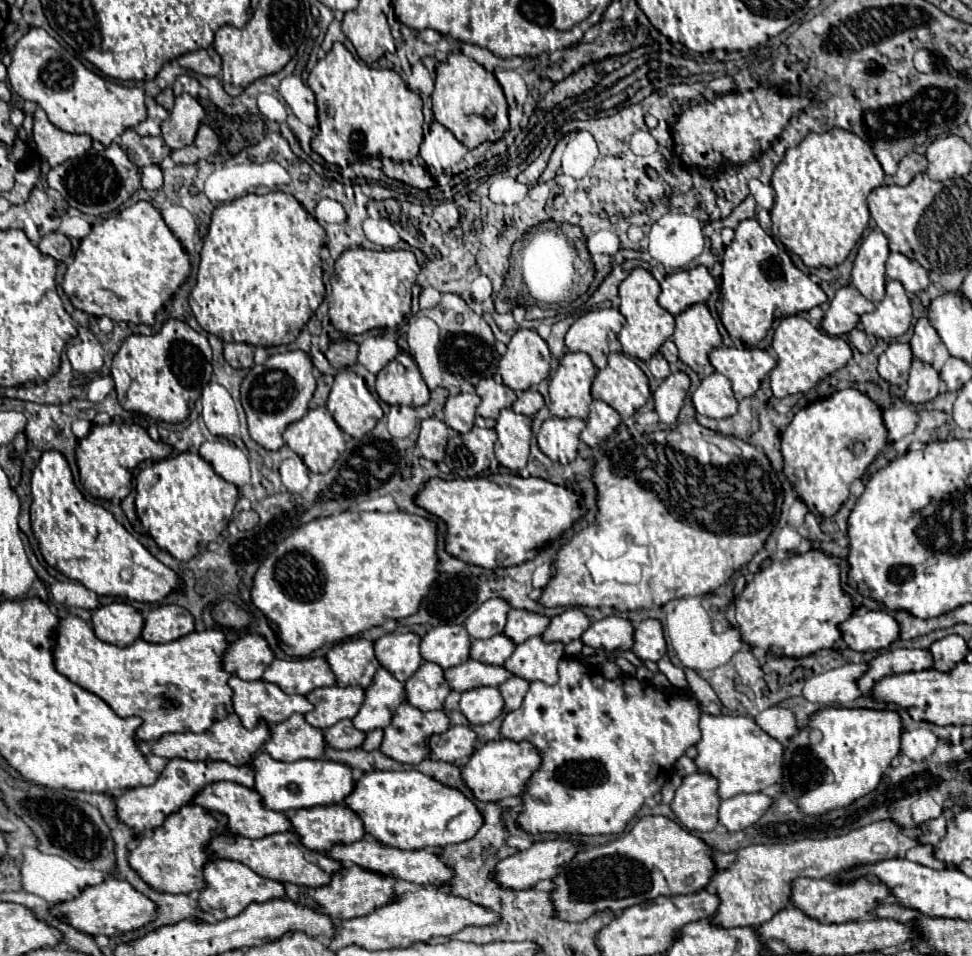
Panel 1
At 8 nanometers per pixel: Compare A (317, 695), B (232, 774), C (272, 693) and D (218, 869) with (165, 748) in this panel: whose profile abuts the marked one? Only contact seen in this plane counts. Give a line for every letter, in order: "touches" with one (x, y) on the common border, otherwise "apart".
A: apart
B: touches (210, 760)
C: touches (246, 727)
D: apart

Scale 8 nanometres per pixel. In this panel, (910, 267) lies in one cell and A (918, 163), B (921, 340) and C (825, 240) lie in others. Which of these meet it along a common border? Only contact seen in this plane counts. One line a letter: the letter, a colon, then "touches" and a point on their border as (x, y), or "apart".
A: apart
B: apart
C: apart

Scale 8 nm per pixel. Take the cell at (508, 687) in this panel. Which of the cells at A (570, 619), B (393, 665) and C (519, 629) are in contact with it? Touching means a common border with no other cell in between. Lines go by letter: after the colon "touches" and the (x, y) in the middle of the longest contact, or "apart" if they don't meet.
A: apart
B: apart
C: apart

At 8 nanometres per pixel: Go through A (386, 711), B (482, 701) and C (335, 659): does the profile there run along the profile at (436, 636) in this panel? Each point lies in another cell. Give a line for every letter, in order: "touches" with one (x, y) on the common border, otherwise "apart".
A: apart
B: apart
C: apart

